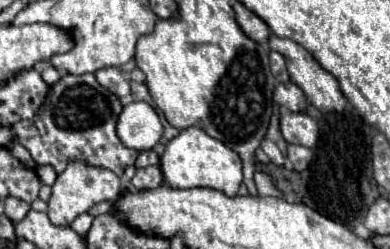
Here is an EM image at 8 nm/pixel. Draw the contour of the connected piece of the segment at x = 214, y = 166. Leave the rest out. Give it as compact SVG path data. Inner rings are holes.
M186 128L176 138L172 138L164 154L160 158L160 168L166 178L166 182L172 188L216 188L224 192L226 196L236 196L238 188L242 184L242 160L236 152L232 152L228 146L224 146L220 140L210 138L200 128Z

